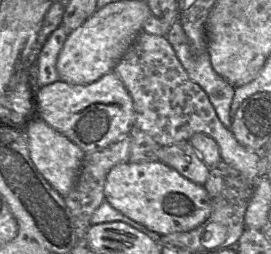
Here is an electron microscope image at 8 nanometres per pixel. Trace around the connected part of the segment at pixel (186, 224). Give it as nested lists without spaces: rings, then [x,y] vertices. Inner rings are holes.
[[[161,161],[125,162],[107,175],[105,200],[117,211],[159,235],[188,232],[202,224],[211,212],[204,186],[195,184]]]

